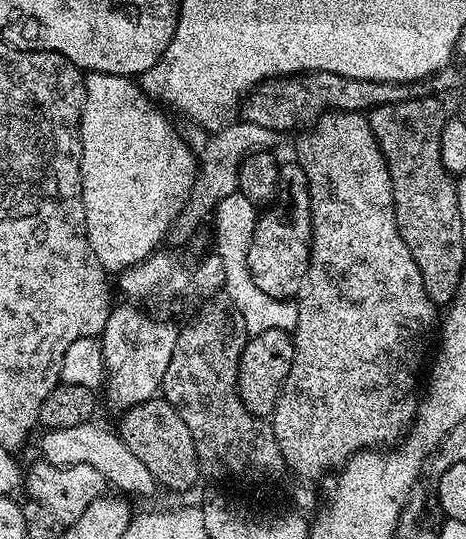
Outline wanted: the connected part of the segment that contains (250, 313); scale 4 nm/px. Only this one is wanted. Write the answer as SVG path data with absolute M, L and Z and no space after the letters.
M237 191L234 194L227 194L220 199L218 205L212 214L214 221L214 231L216 233L216 255L220 258L224 273L224 291L227 298L242 313L243 321L249 334L265 332L267 329L283 326L284 312L295 308L298 299L297 296L290 297L270 297L263 294L254 284L254 279L250 277L248 255L250 243L253 241L254 225L259 219L257 204L250 201L245 194Z

